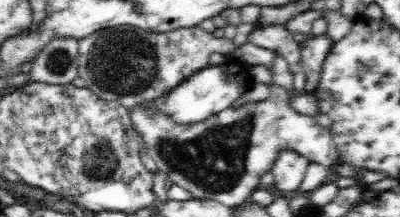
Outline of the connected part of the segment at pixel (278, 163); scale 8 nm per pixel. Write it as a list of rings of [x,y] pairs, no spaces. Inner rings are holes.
[[[279,154],[273,164],[273,176],[275,176],[275,188],[283,192],[283,196],[295,196],[301,192],[301,184],[305,180],[309,160],[299,154]]]

